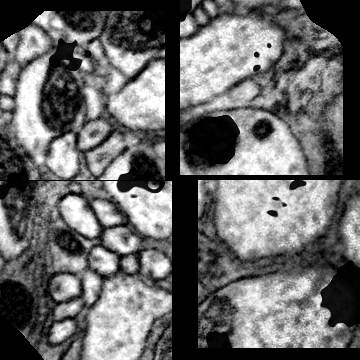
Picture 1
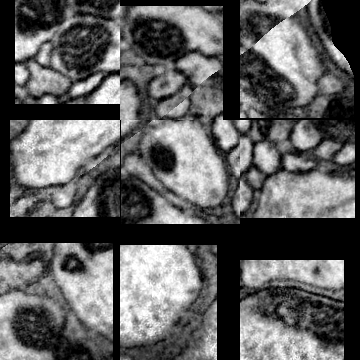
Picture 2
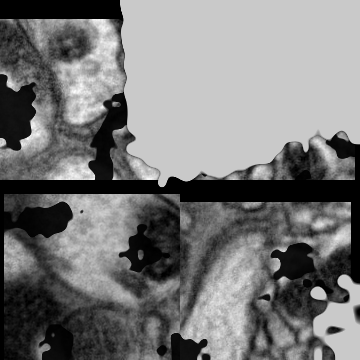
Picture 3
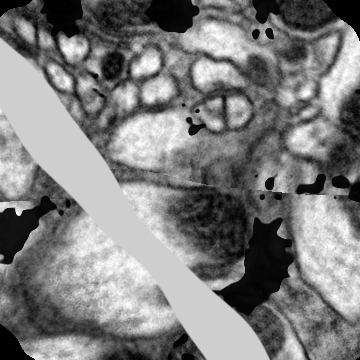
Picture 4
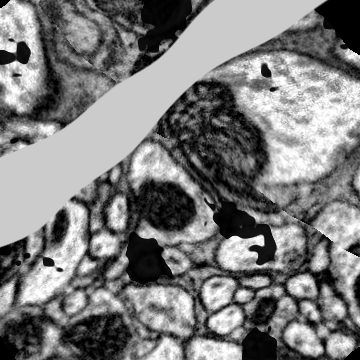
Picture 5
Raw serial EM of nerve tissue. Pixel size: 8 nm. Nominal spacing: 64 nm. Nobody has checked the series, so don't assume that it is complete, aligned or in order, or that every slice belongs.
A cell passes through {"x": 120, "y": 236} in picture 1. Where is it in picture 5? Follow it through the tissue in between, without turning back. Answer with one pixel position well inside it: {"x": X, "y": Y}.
{"x": 243, "y": 295}

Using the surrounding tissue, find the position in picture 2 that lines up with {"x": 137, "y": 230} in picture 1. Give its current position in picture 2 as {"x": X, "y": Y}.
{"x": 223, "y": 174}

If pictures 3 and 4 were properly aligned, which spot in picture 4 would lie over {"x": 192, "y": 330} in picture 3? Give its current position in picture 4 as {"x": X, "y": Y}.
{"x": 309, "y": 256}

